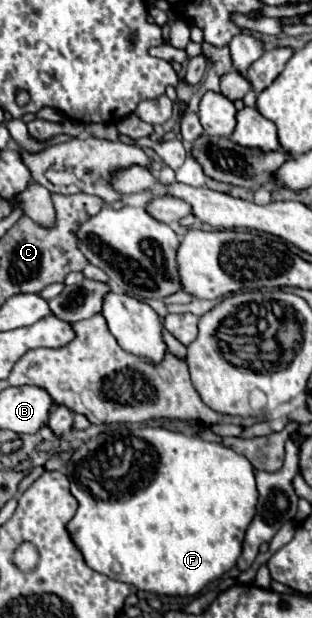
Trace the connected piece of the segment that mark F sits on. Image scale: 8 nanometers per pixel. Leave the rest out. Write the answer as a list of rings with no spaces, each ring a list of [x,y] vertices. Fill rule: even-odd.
[[[128,426],[112,432],[104,432],[96,438],[90,438],[88,448],[78,448],[74,450],[70,462],[68,462],[68,480],[70,480],[70,490],[74,498],[78,500],[78,512],[76,516],[68,522],[68,532],[72,534],[76,546],[80,548],[86,564],[112,578],[118,582],[126,582],[136,586],[138,590],[144,592],[154,592],[162,596],[196,596],[202,592],[210,582],[218,580],[222,574],[226,574],[238,560],[242,552],[242,542],[246,536],[246,528],[250,526],[254,512],[256,512],[256,502],[258,502],[258,490],[256,490],[256,480],[254,480],[254,466],[244,458],[242,454],[236,454],[232,448],[226,448],[218,442],[204,442],[196,436],[184,436],[180,432],[170,432],[164,428],[148,428],[148,426]]]

